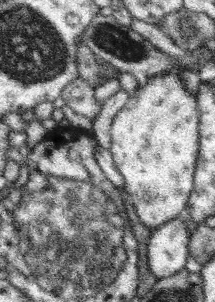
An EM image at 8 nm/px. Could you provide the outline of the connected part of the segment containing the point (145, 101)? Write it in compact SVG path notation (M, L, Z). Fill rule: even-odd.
M175 72L160 73L150 78L149 83L138 87L113 120L110 130L112 158L117 171L123 176L128 202L133 204L139 220L151 232L185 212L190 192L194 187L199 152L199 124L197 95L185 89Z

